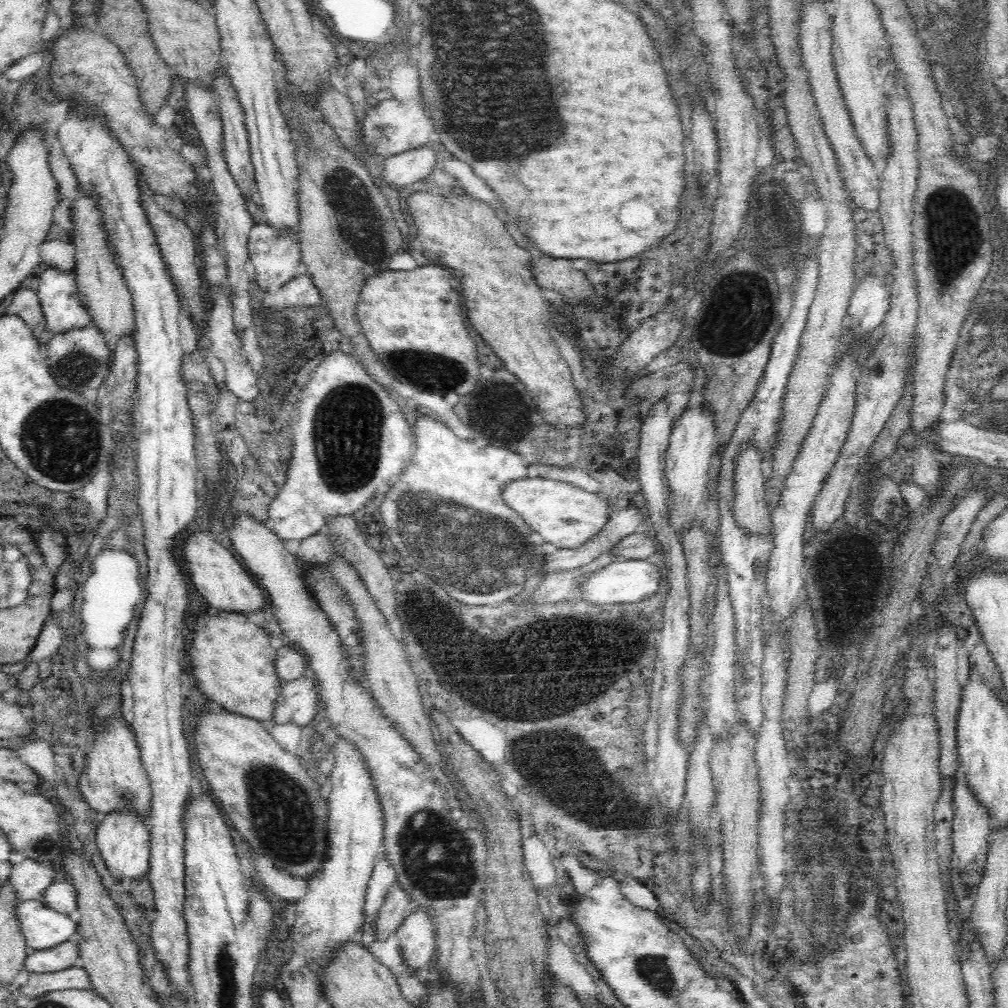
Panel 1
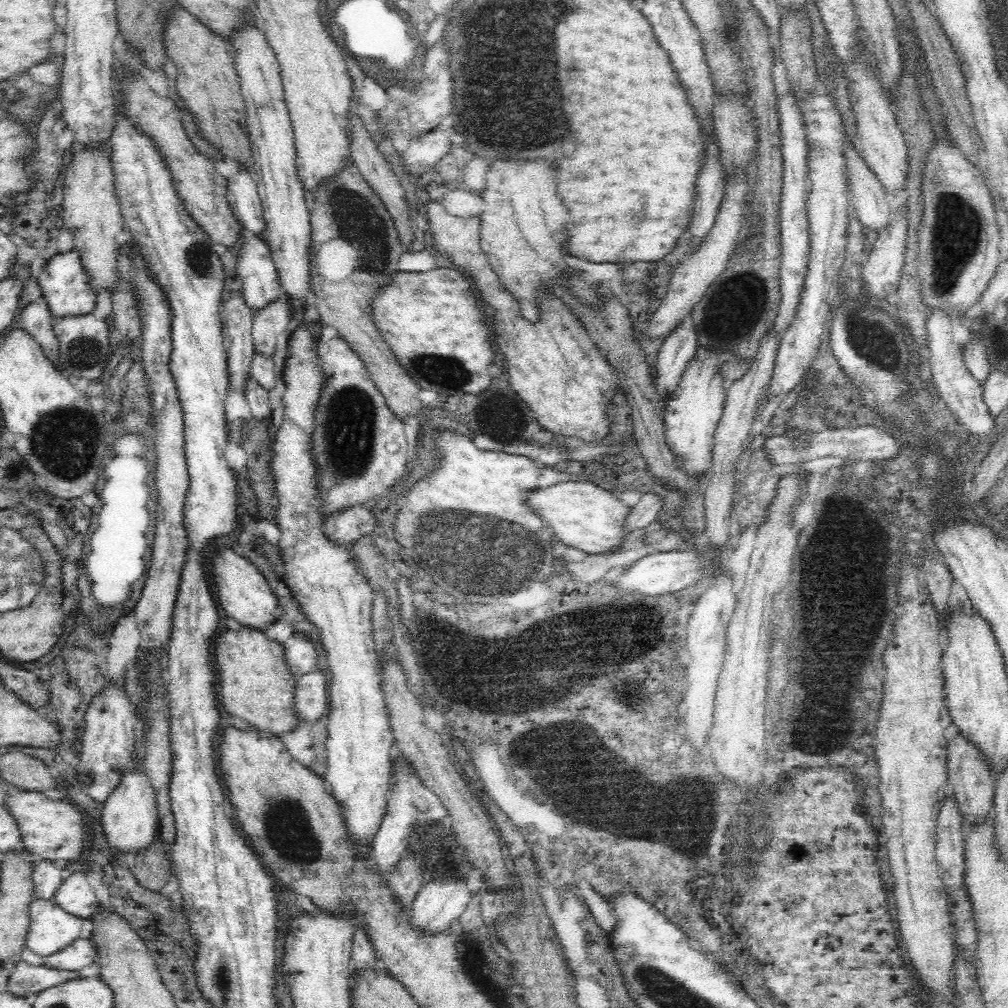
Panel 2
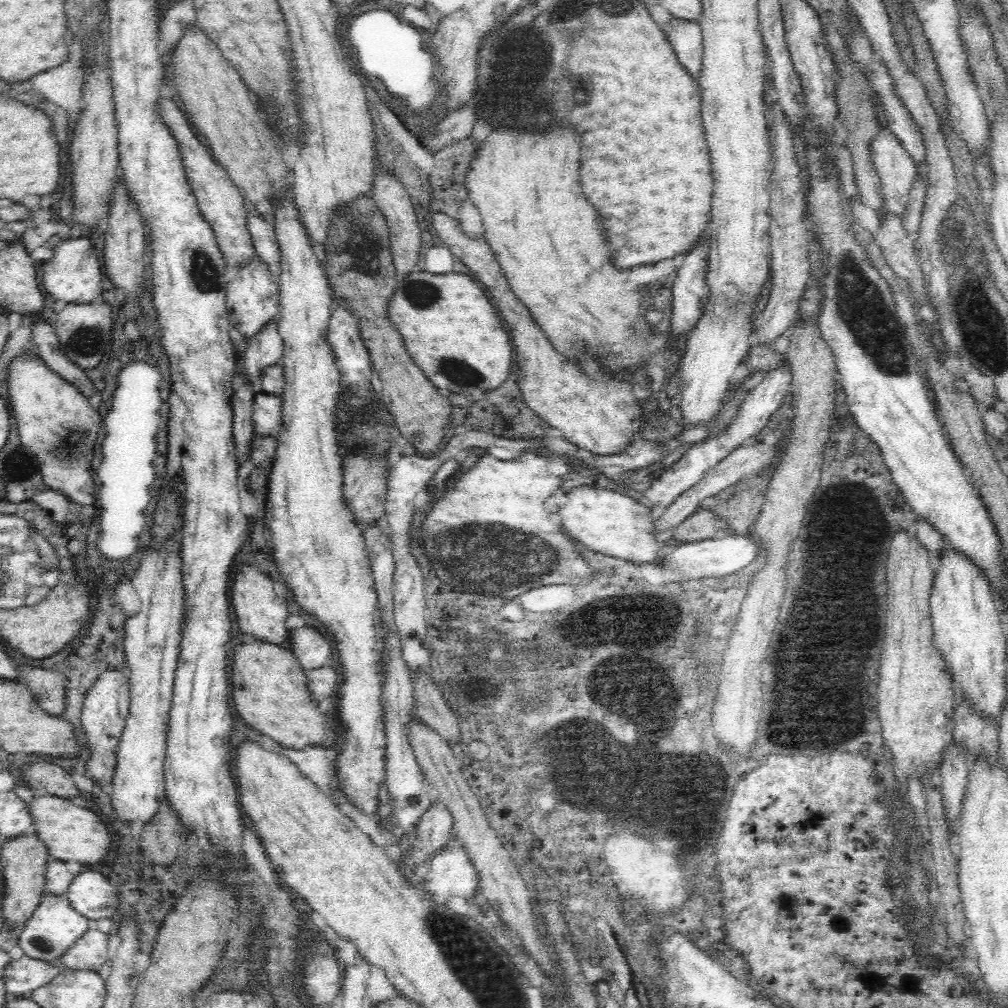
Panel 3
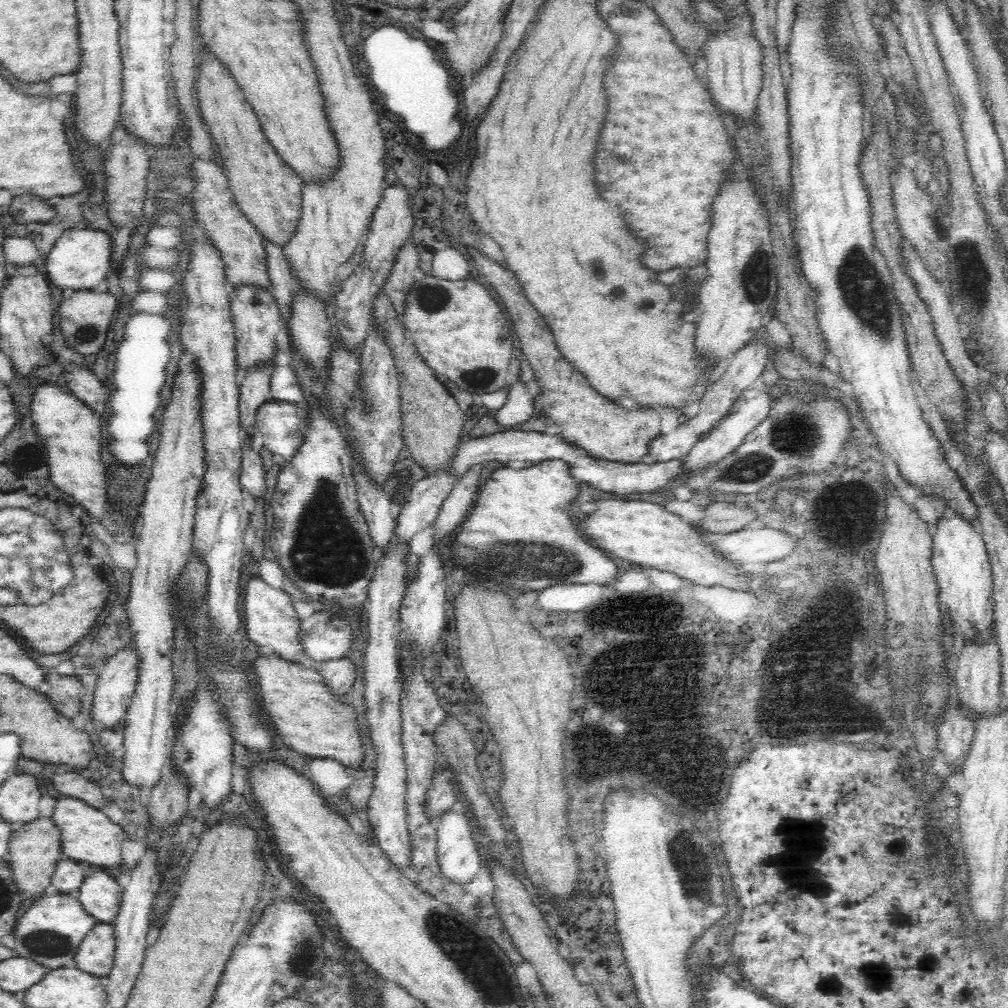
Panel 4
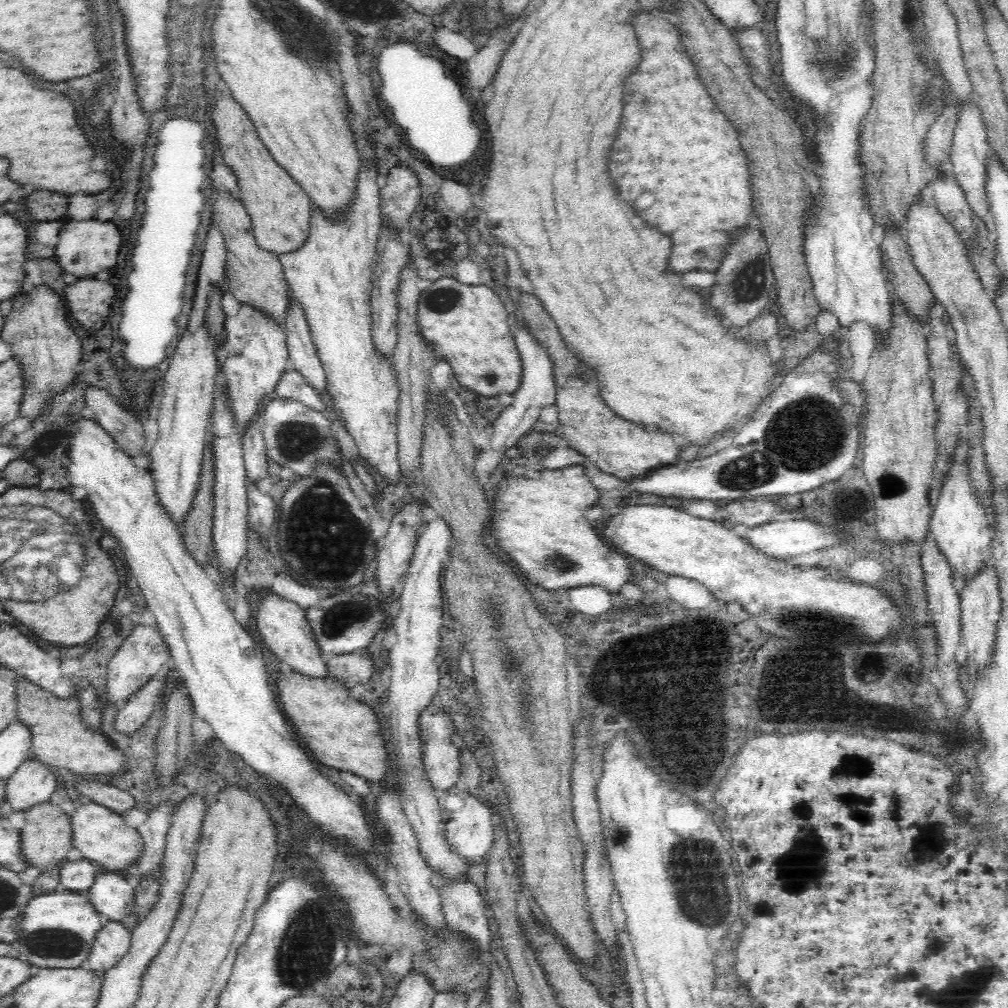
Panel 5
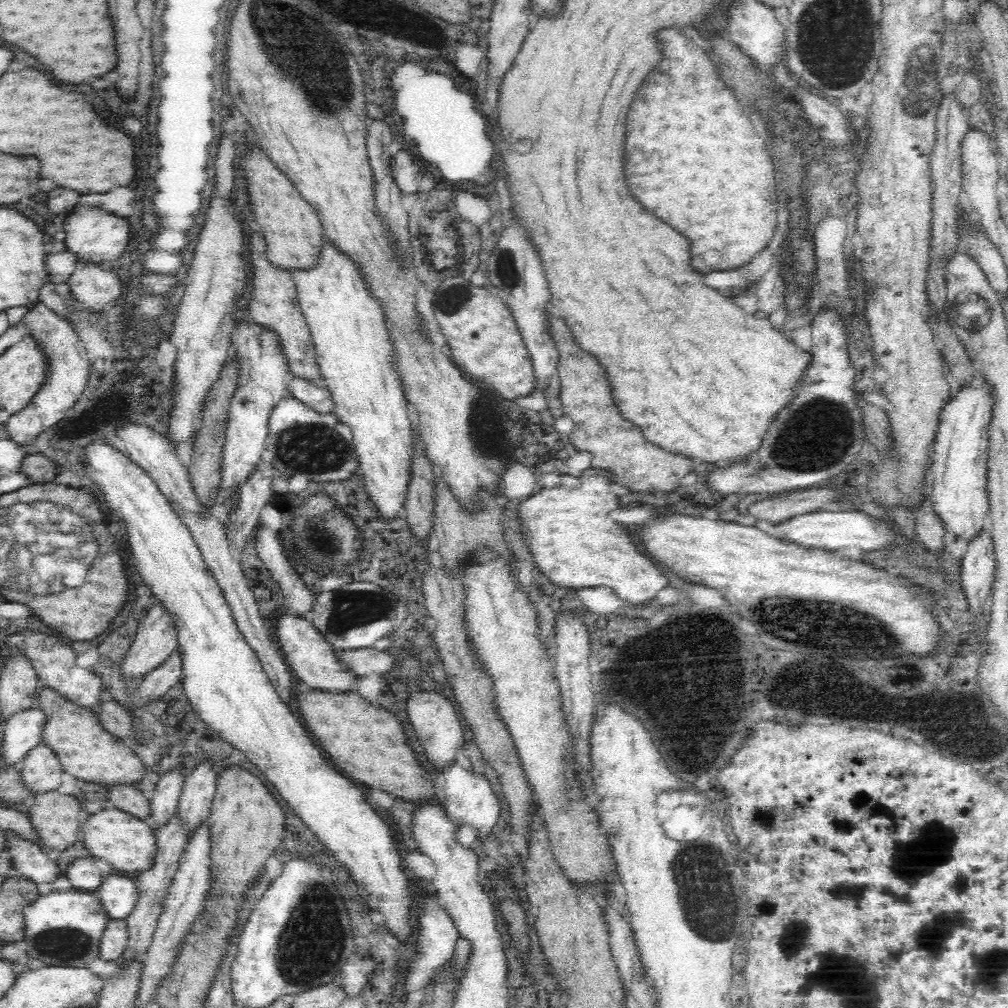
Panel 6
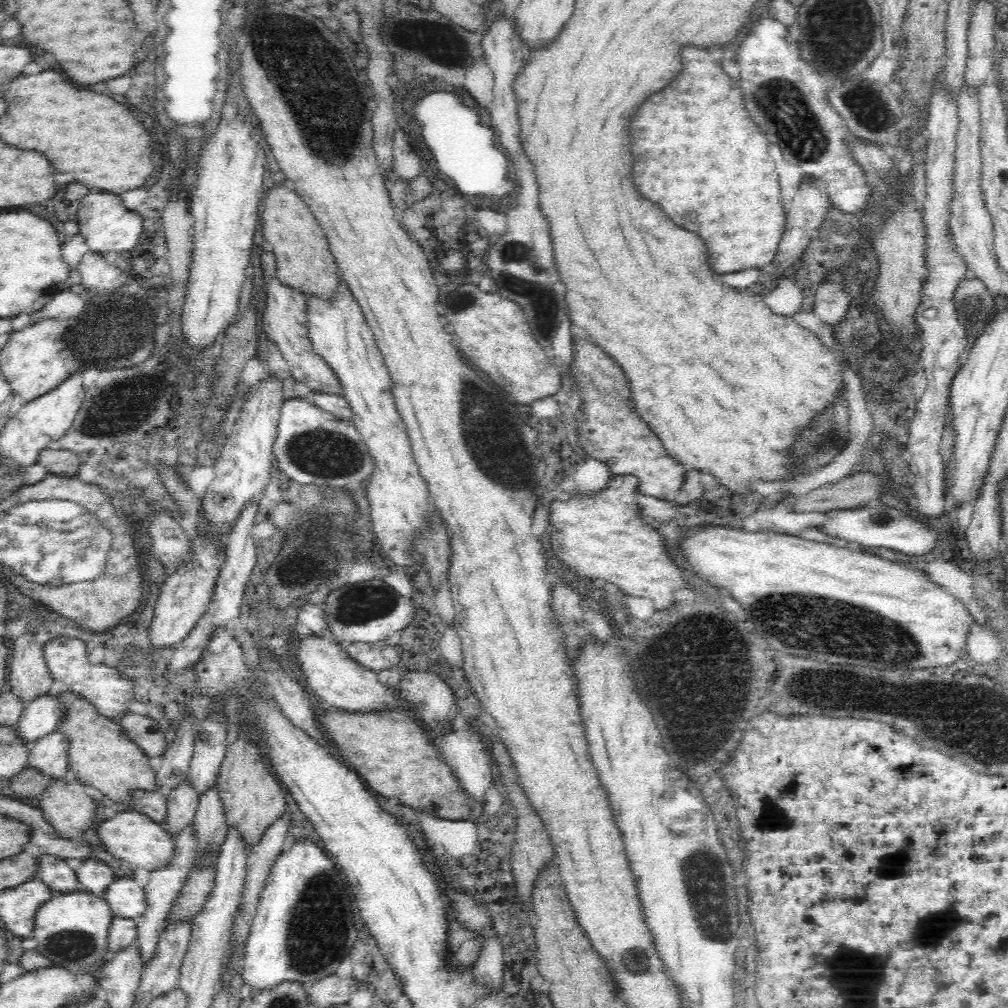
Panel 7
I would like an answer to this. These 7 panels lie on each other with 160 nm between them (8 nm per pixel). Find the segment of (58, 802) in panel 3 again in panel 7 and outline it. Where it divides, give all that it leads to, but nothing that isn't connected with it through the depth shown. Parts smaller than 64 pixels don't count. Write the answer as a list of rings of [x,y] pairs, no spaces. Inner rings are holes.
[[[138,811],[118,812],[112,818],[104,820],[96,829],[98,841],[104,850],[114,858],[126,862],[134,871],[144,869],[149,872],[160,871],[174,857],[173,839],[165,832],[163,826],[153,822],[148,816]]]

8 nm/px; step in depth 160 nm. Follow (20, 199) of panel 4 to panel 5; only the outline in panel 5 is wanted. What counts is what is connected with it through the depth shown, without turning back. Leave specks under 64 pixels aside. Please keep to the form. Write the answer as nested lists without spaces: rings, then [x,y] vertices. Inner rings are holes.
[[[32,192],[26,198],[28,216],[38,222],[52,222],[64,218],[66,206],[66,198],[52,192]]]

